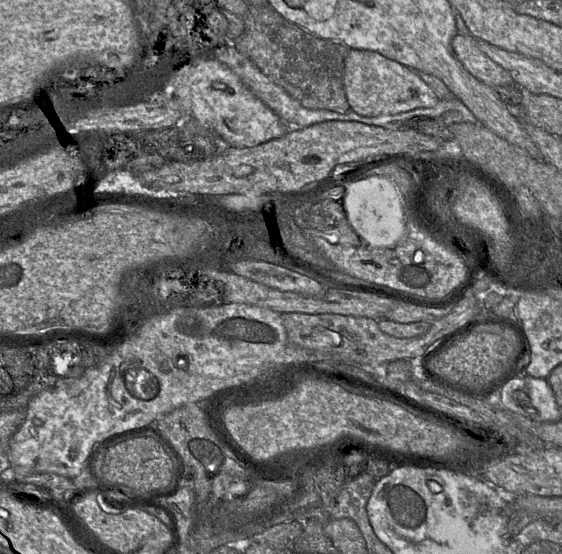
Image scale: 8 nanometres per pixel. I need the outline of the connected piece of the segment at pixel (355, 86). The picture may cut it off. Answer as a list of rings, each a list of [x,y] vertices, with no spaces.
[[[350,49],[348,51],[345,58],[343,83],[350,109],[365,117],[396,115],[417,108],[431,108],[440,101],[432,89],[418,76],[417,71],[369,50]]]

